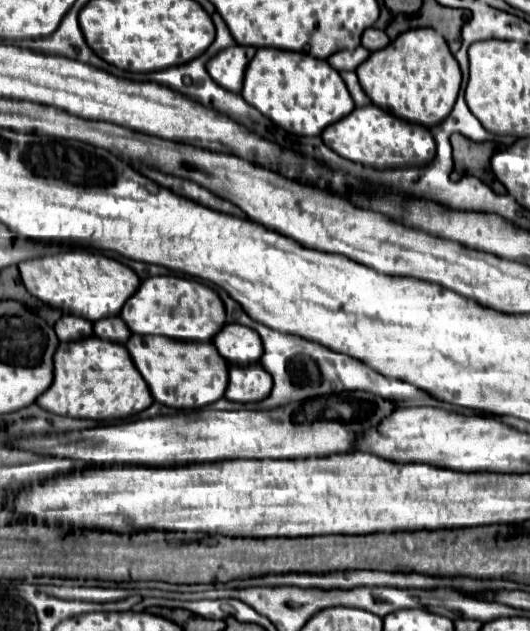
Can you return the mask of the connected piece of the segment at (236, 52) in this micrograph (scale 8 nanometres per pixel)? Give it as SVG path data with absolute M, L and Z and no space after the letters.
M243 45L227 47L207 61L207 73L221 87L225 87L233 93L241 93L243 75L245 75L249 61L255 55L255 51L257 51L255 47L243 47Z

